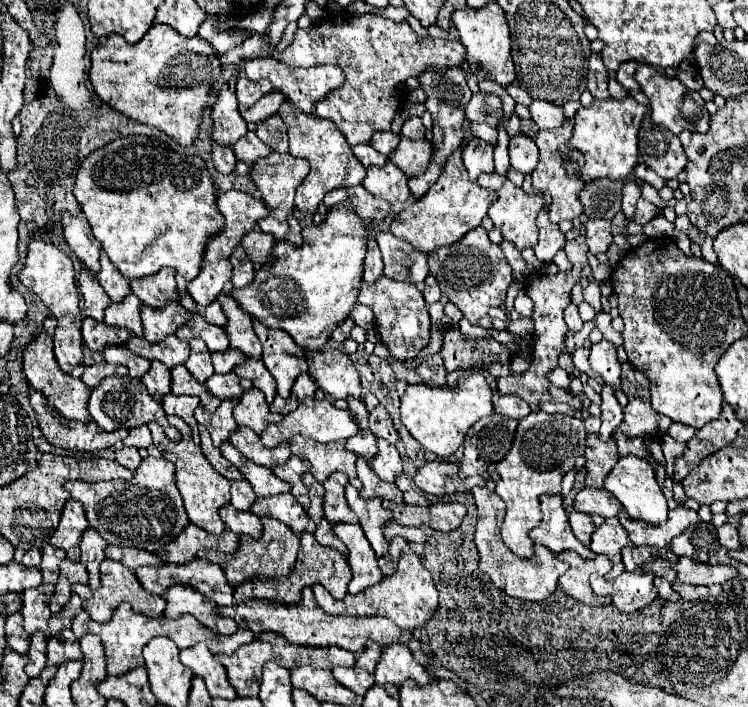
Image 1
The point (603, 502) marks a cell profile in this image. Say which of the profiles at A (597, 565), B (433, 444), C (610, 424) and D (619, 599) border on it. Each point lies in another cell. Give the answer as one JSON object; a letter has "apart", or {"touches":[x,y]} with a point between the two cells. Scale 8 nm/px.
{"A":"apart","B":"apart","C":"apart","D":"apart"}

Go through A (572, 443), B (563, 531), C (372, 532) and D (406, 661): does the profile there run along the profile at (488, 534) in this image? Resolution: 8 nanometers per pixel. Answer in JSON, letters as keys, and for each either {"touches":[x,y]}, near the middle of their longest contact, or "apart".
{"A":{"touches":[500,532]},"B":{"touches":[546,547]},"C":"apart","D":"apart"}

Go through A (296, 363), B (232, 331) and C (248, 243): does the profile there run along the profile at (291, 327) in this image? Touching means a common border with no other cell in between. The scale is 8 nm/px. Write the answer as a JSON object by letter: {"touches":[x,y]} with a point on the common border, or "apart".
{"A":{"touches":[281,329]},"B":{"touches":[240,304]},"C":{"touches":[272,256]}}

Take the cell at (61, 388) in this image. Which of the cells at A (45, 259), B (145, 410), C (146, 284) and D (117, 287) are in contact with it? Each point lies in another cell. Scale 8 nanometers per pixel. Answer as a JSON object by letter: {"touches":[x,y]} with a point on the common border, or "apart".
{"A":{"touches":[53,347]},"B":{"touches":[87,404]},"C":"apart","D":"apart"}

